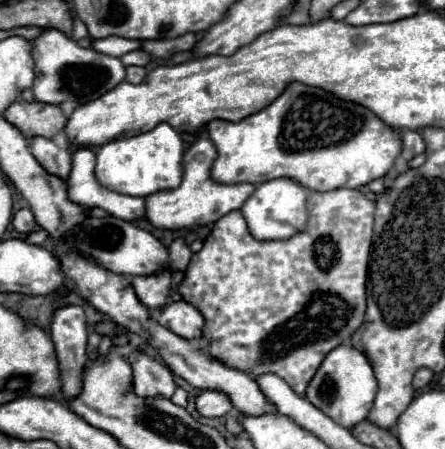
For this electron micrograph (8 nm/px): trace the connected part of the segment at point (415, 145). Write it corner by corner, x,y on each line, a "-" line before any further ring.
404,131
402,133
402,153
400,153
400,159
404,163
408,163
410,159
414,159
420,153
424,153
422,135
418,131

